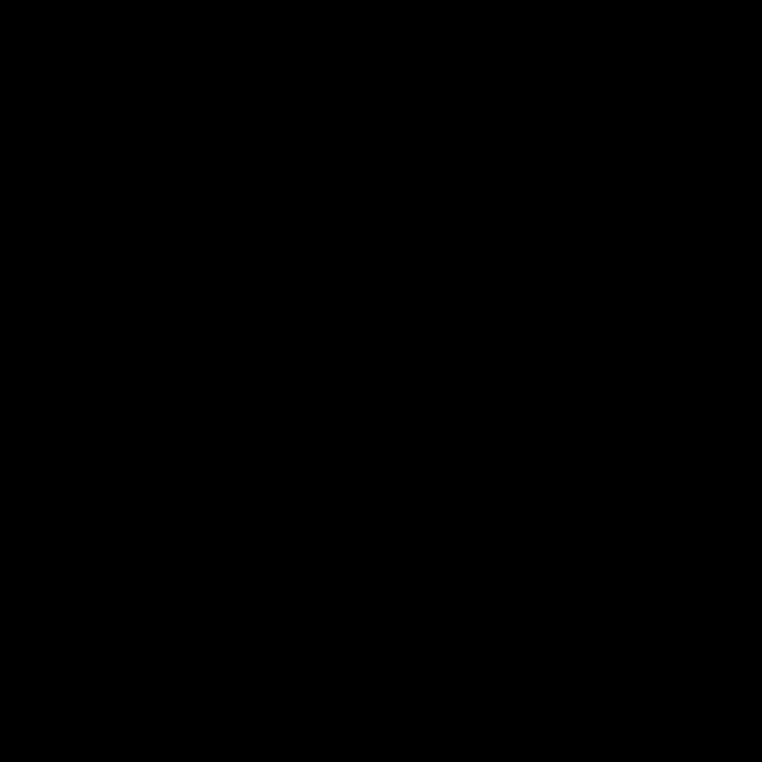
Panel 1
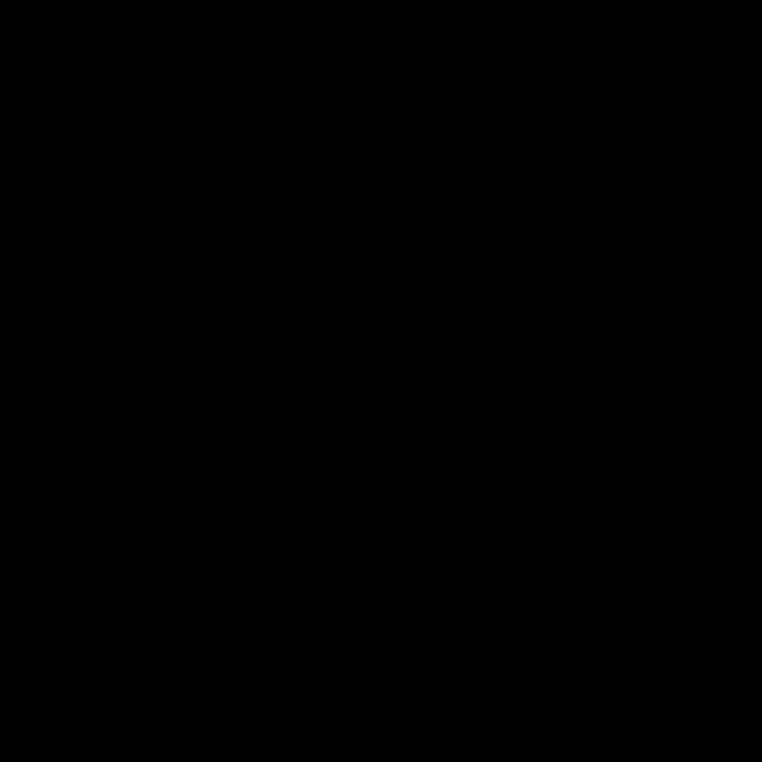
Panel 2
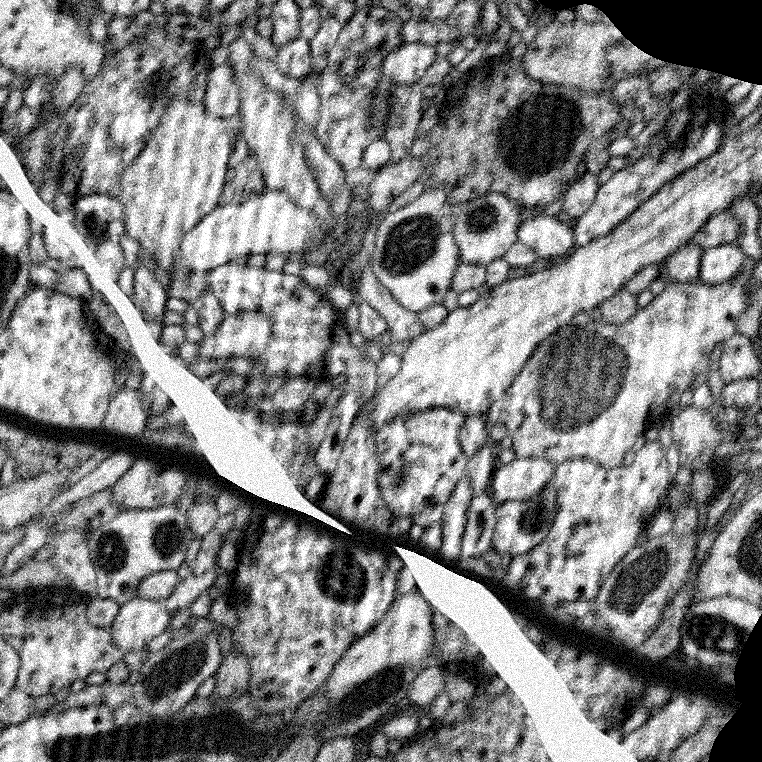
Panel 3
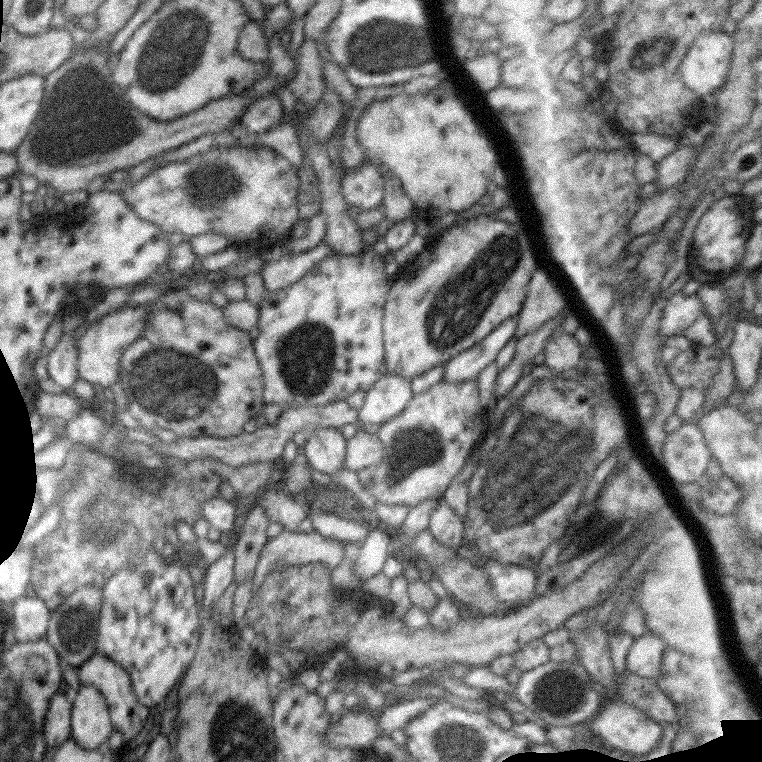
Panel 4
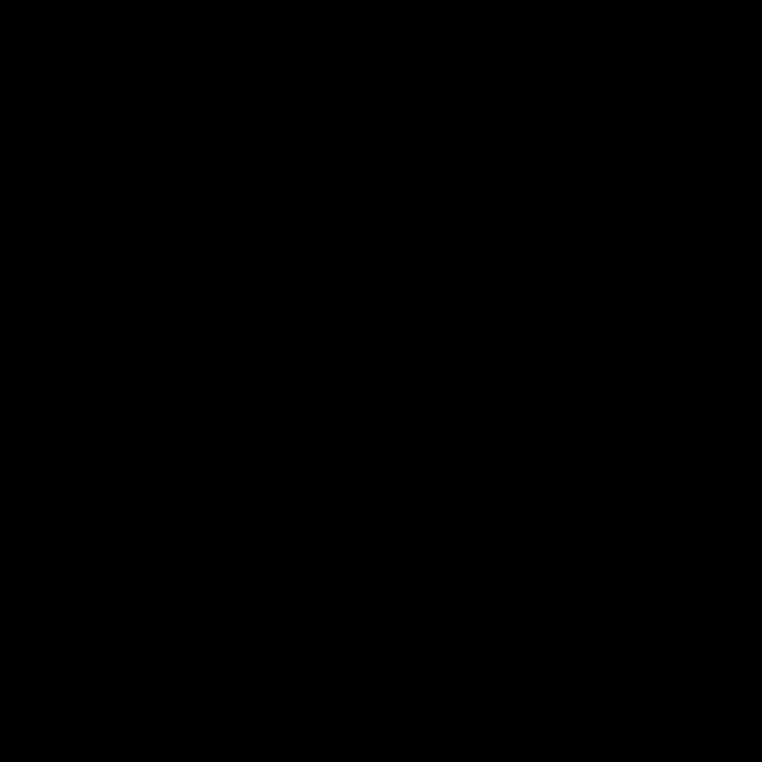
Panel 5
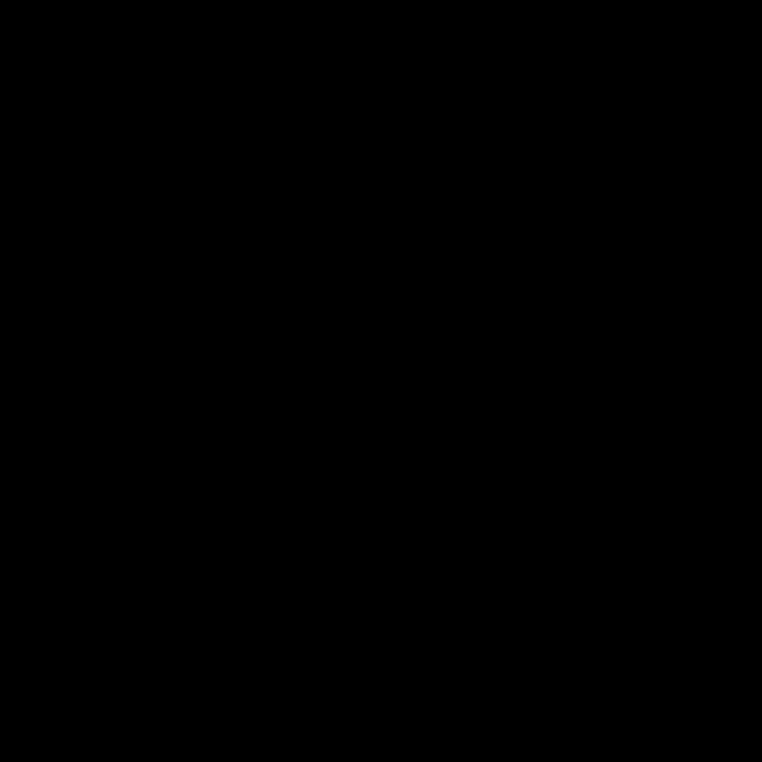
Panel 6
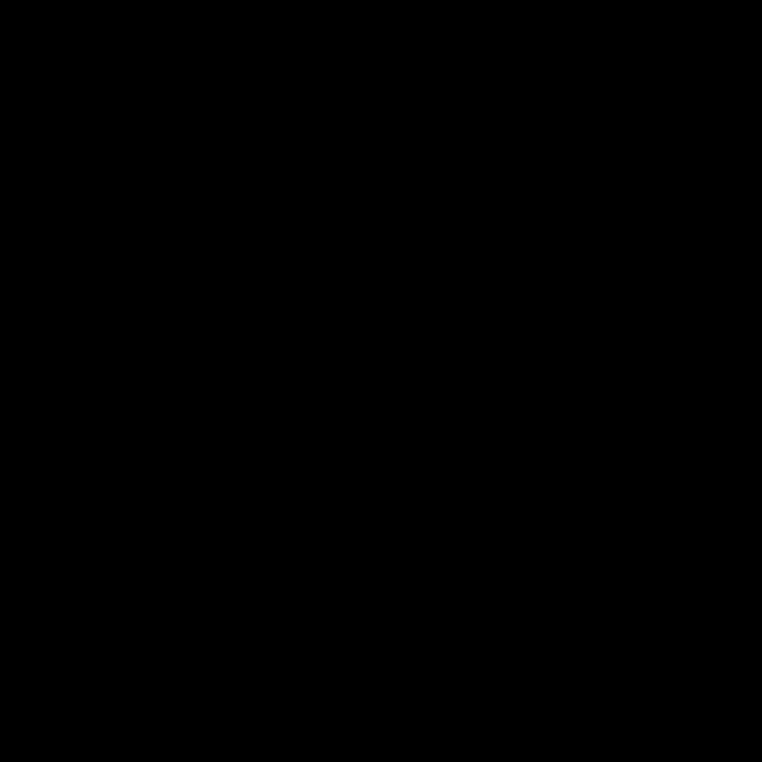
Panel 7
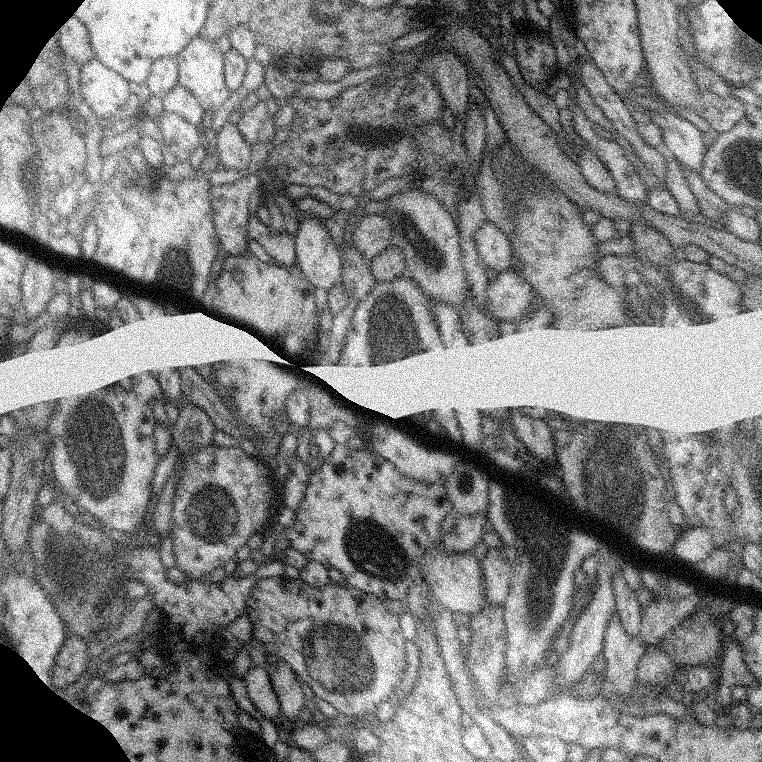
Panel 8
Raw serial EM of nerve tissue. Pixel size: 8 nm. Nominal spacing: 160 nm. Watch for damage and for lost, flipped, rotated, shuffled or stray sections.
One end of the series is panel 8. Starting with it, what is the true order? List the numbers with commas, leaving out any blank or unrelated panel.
8, 4, 3

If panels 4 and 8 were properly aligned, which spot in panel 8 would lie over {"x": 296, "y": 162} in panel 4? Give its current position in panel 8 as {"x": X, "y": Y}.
{"x": 236, "y": 452}

